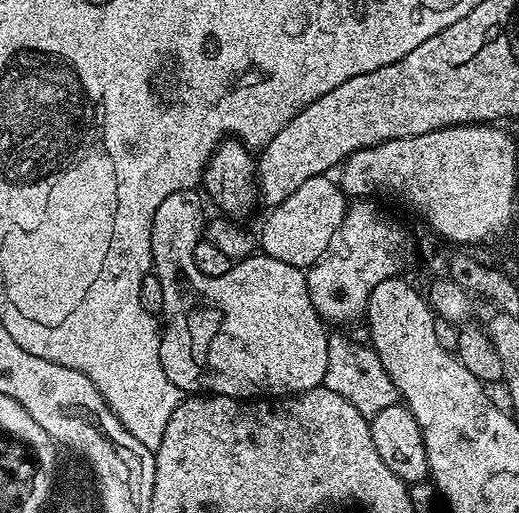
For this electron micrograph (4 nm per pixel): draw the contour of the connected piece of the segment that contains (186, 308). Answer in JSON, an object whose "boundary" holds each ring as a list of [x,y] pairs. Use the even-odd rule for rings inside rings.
{"boundary":[[[183,189],[174,191],[174,195],[166,195],[162,203],[154,211],[154,219],[150,227],[150,251],[152,252],[152,273],[156,275],[162,287],[162,332],[160,339],[160,361],[165,369],[170,383],[180,389],[184,395],[215,395],[218,397],[239,397],[241,399],[284,399],[289,395],[299,395],[308,392],[309,389],[317,388],[323,382],[326,363],[328,362],[328,338],[329,330],[326,331],[325,322],[314,311],[314,305],[310,303],[310,291],[305,270],[299,265],[282,263],[282,259],[267,257],[263,251],[257,252],[251,258],[252,281],[232,281],[233,279],[221,279],[202,275],[194,263],[194,247],[202,239],[202,220],[204,209],[200,206],[201,194],[196,189]]]}

